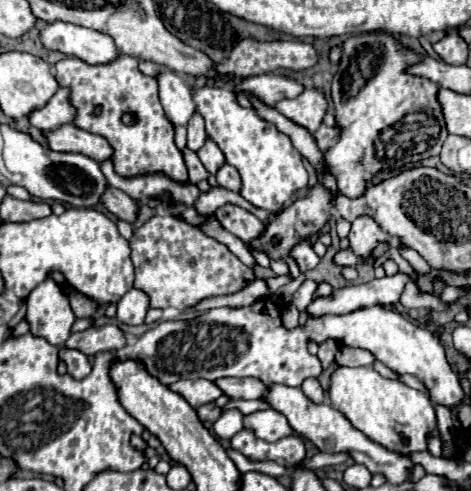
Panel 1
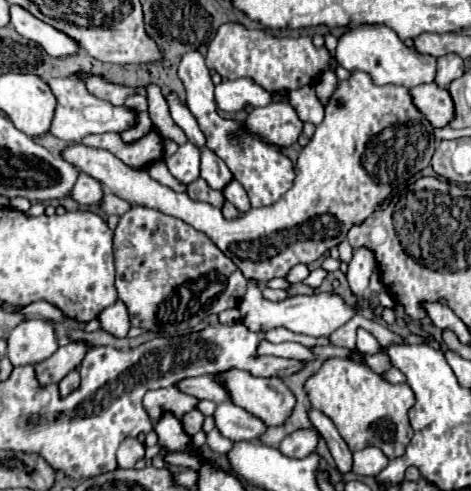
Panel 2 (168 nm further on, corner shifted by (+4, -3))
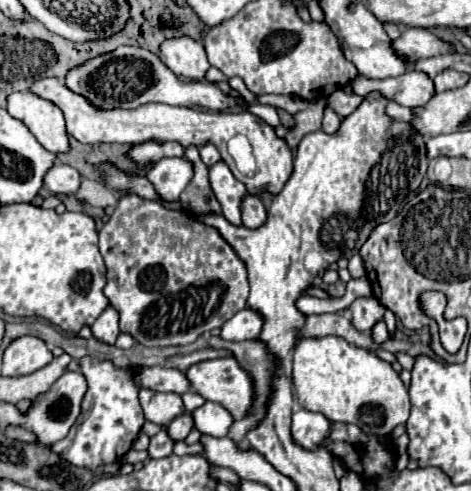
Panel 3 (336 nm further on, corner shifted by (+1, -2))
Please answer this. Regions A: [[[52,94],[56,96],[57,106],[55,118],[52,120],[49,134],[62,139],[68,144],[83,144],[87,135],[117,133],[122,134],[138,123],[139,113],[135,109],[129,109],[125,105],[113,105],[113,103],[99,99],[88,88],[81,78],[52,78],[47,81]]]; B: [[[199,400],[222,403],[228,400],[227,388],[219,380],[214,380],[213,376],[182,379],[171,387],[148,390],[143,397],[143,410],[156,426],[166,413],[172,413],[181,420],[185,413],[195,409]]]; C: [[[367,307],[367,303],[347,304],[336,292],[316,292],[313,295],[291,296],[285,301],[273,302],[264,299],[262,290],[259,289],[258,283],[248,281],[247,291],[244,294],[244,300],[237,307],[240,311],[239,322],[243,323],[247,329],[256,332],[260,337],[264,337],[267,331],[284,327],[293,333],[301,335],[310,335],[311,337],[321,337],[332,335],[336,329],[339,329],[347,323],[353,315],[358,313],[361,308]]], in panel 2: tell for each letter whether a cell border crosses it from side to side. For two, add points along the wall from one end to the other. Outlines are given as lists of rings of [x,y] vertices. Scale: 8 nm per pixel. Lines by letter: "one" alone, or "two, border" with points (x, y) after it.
A: one
B: two, border (173, 385), (179, 390), (191, 394), (198, 400)
C: one

